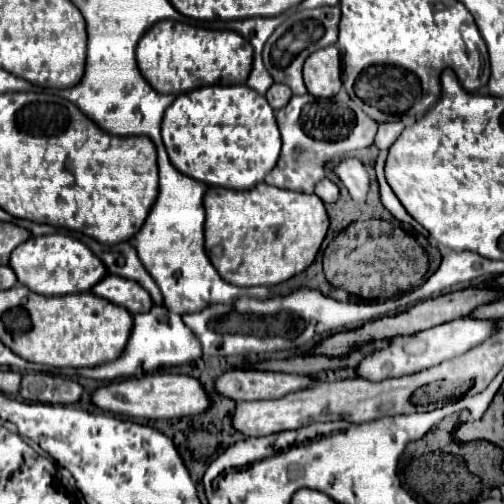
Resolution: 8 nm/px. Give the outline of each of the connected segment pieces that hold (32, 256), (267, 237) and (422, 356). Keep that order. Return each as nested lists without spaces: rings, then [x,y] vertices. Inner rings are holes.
[[[60,233],[30,237],[26,243],[18,245],[10,255],[10,267],[14,269],[22,285],[30,287],[30,291],[40,295],[90,291],[98,283],[98,279],[106,275],[106,267],[102,265],[102,261],[84,243]]]
[[[258,183],[250,191],[210,187],[204,195],[206,253],[220,277],[238,287],[278,285],[302,273],[328,231],[328,213],[316,195]]]
[[[470,317],[454,319],[454,321],[436,325],[432,329],[420,331],[410,337],[396,337],[394,343],[390,343],[390,347],[382,347],[382,351],[374,351],[374,355],[366,355],[366,359],[358,363],[356,375],[370,379],[370,381],[382,381],[386,377],[390,379],[398,375],[408,375],[408,373],[414,373],[426,367],[434,367],[456,355],[462,355],[468,349],[492,337],[494,333],[496,333],[496,321],[480,321],[480,319],[470,319]]]

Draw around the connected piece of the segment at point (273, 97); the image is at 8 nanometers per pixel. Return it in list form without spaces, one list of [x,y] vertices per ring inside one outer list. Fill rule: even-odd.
[[[274,83],[274,85],[266,91],[266,99],[268,99],[268,103],[270,103],[270,107],[272,107],[274,111],[286,107],[288,101],[290,101],[290,97],[292,97],[290,87],[288,87],[288,85],[282,85],[282,83]]]

